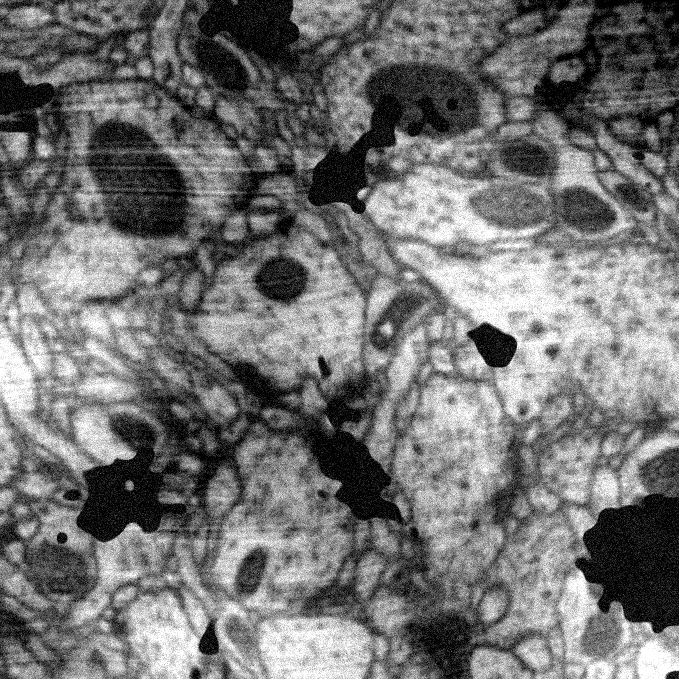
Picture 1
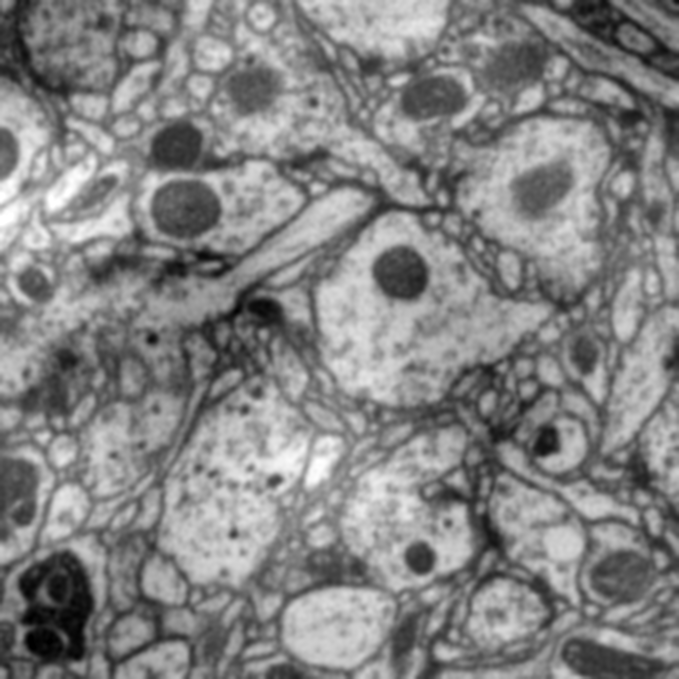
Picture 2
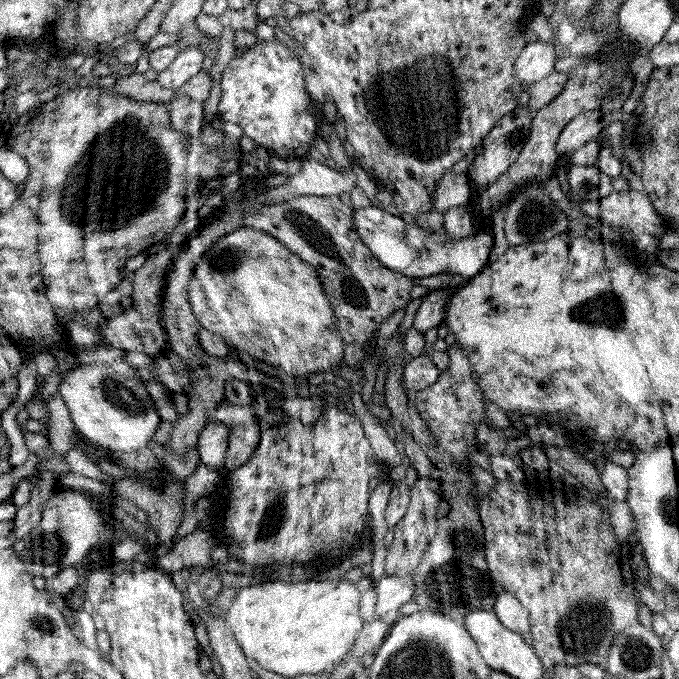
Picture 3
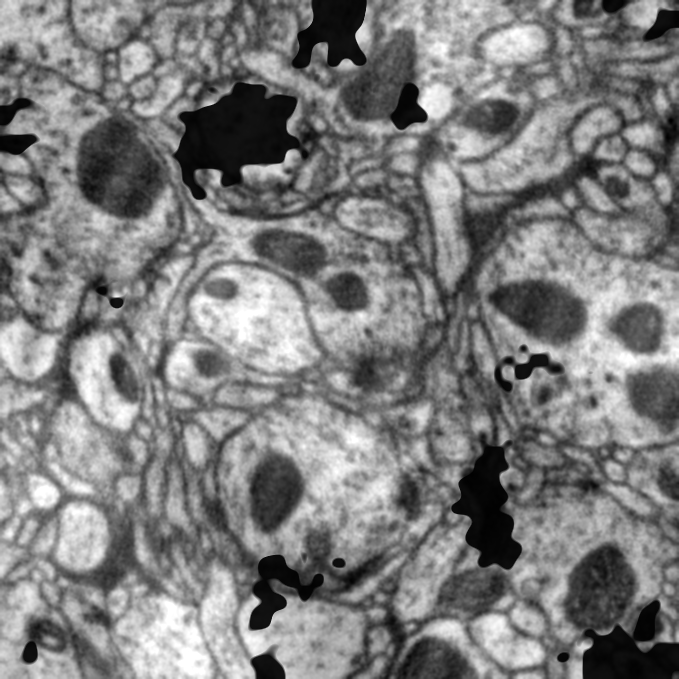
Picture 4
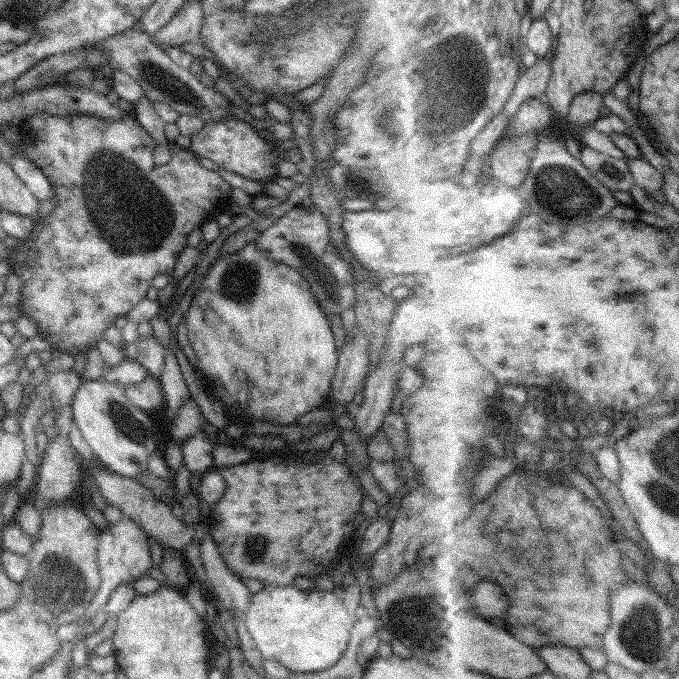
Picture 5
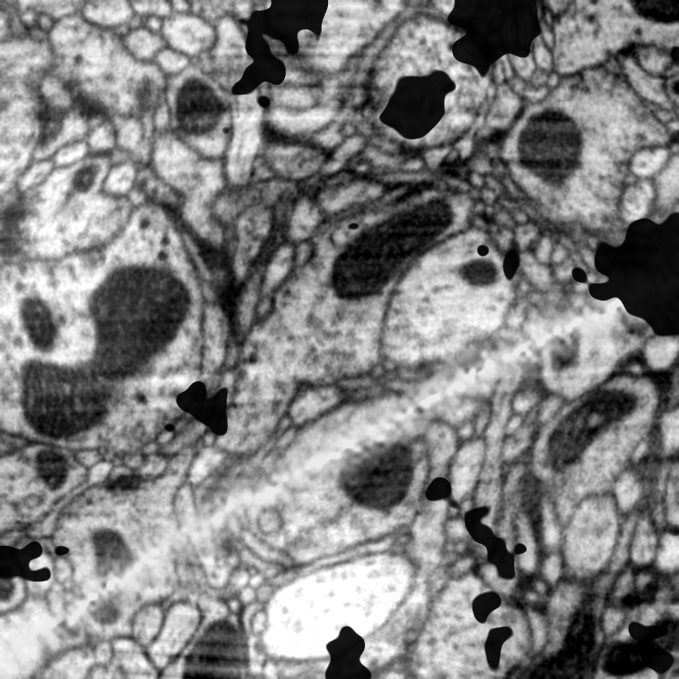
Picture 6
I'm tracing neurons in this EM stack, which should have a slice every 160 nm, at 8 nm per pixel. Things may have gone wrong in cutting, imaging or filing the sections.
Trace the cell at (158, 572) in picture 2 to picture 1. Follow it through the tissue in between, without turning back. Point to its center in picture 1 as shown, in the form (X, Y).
(493, 605)

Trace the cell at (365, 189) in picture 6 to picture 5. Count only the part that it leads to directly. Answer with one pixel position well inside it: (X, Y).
(402, 243)

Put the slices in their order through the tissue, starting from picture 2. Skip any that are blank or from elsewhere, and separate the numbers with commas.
2, 1, 5, 3, 4, 6

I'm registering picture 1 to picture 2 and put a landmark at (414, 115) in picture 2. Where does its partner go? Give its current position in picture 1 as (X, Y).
(261, 107)

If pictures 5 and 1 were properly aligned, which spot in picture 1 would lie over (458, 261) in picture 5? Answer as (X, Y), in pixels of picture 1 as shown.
(478, 262)

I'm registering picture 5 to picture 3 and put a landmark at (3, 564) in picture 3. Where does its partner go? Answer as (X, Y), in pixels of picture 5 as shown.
(17, 600)

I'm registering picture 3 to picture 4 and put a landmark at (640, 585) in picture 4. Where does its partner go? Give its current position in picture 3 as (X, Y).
(633, 617)

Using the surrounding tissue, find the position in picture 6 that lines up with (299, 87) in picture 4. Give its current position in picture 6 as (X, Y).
(403, 41)

